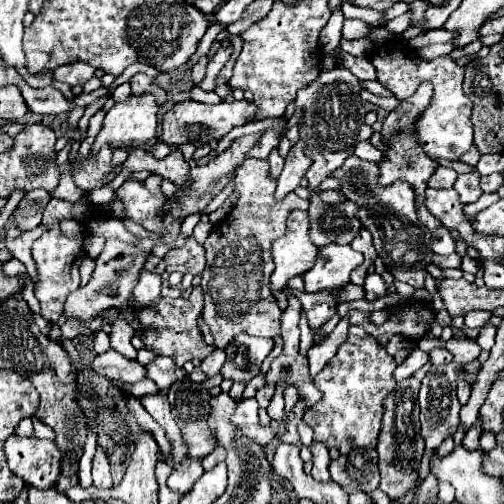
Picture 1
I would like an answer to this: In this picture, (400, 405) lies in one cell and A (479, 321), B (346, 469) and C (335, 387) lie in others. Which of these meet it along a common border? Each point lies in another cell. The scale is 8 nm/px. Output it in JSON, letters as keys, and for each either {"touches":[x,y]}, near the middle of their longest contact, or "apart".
{"A":"apart","B":{"touches":[378,467]},"C":{"touches":[383,413]}}

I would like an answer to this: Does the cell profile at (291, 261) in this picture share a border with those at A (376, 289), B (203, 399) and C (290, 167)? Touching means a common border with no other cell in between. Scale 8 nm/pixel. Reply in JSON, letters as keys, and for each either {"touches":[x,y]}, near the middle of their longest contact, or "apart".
{"A":"apart","B":"apart","C":"apart"}

